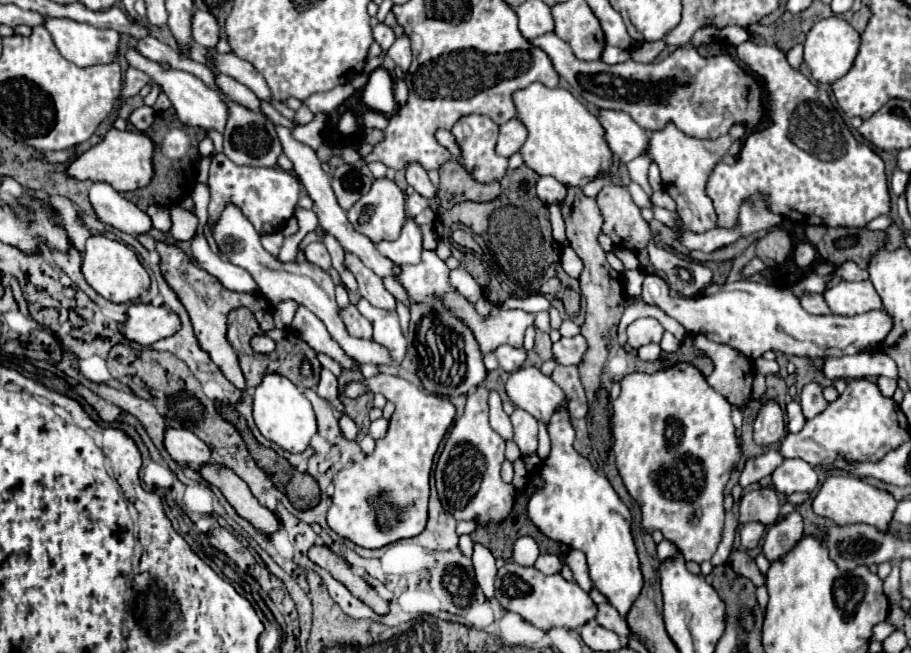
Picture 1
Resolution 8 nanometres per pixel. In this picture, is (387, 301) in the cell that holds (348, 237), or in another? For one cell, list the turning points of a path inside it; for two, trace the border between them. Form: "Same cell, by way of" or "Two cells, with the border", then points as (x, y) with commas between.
Two cells, with the border (345, 252), (351, 252), (354, 256), (358, 256), (358, 258), (360, 258), (360, 260), (368, 268), (371, 268), (378, 276), (381, 276), (383, 279)

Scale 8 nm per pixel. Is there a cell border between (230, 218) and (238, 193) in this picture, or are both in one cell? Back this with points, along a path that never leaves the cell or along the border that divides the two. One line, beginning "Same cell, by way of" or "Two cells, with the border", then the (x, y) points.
Two cells, with the border (211, 225), (214, 225), (216, 220), (219, 219), (226, 204), (234, 203), (244, 213), (244, 216), (252, 222), (254, 228), (261, 235)

